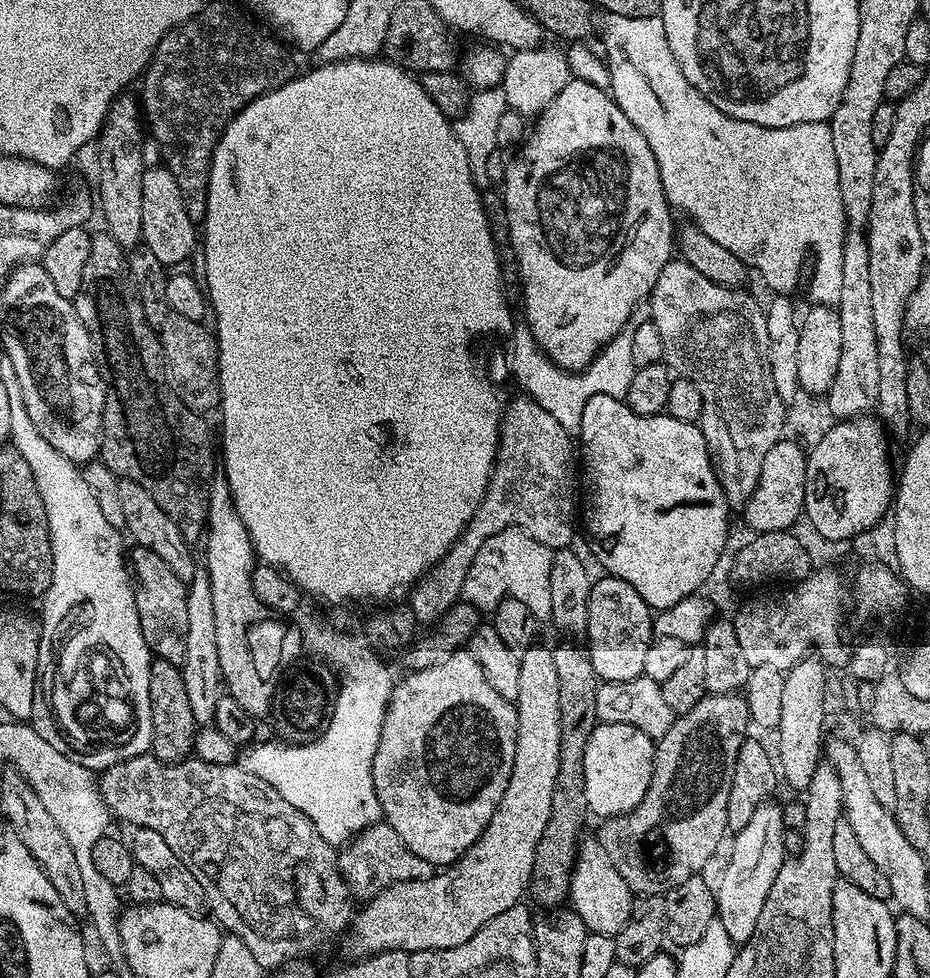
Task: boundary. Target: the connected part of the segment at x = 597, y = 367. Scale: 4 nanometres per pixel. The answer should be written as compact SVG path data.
M629 322L624 329L613 338L592 361L580 372L568 372L565 368L558 367L550 357L539 350L532 352L507 353L506 359L510 369L510 376L516 379L520 386L519 391L528 396L546 414L558 418L562 430L569 434L579 433L582 426L582 410L586 410L586 402L594 398L594 394L610 394L621 398L627 397L630 390L630 378L634 378L634 330L636 324Z

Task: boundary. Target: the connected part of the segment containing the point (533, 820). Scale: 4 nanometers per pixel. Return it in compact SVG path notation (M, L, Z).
M536 642L533 643L531 648L523 649L518 659L520 661L518 666L518 698L514 701L516 713L518 714L518 730L516 731L516 745L514 746L514 766L510 774L510 782L506 782L502 802L498 802L486 830L482 830L482 834L476 839L474 846L466 849L460 859L454 861L451 866L437 871L428 880L411 880L410 882L400 880L394 886L390 886L386 890L379 892L378 895L373 896L371 900L363 905L364 909L361 912L359 909L355 913L354 919L346 932L348 948L353 952L353 957L371 958L378 952L407 952L411 954L422 950L446 950L454 946L462 946L462 942L474 938L474 934L478 934L478 930L482 930L482 926L486 926L486 922L490 922L490 918L498 918L498 914L502 914L502 910L510 910L510 906L521 903L525 899L524 896L526 896L532 883L534 854L538 850L538 838L542 838L542 830L546 830L546 822L550 822L550 810L554 802L554 782L558 778L558 741L560 735L562 735L562 713L558 711L558 673L556 673L554 667L552 648L548 646L543 648L540 642Z

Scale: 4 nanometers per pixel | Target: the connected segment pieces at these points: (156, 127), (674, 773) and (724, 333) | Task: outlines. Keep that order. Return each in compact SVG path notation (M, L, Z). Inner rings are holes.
M214 2L194 14L194 18L171 28L162 42L158 42L139 85L138 100L142 105L143 123L150 139L158 146L160 164L174 174L186 214L190 214L194 222L203 221L206 214L212 155L224 127L250 102L262 94L278 90L294 75L292 60L288 57L289 49L279 39L271 35L263 36L254 25L248 24L249 17L244 16L239 16L228 4Z
M735 692L704 695L698 702L698 706L694 706L694 710L679 713L676 721L670 726L670 730L666 730L666 734L655 741L656 757L652 763L652 777L650 778L650 786L646 790L642 802L638 802L638 806L634 806L634 810L630 810L621 816L609 816L601 823L604 825L600 828L598 839L602 850L606 850L606 854L614 866L614 870L618 870L618 874L622 874L622 878L626 878L626 886L630 886L630 890L637 897L666 894L674 886L686 882L692 876L701 875L703 868L711 861L712 855L717 849L718 842L722 842L728 832L726 802L730 802L730 786L732 785L732 775L734 774L734 762L738 762L738 750L742 750L744 741L749 735L748 728L750 729L748 704L744 701L743 695Z
M673 258L666 266L662 266L662 274L658 274L658 282L654 282L654 290L650 297L652 304L652 316L650 322L658 326L658 334L662 334L662 346L664 347L664 360L669 369L677 377L694 382L698 386L698 394L702 394L702 414L698 421L702 434L708 443L708 451L712 454L712 468L716 472L718 482L724 491L724 497L729 509L740 510L747 504L750 494L754 494L754 486L758 486L758 474L762 474L762 462L770 446L774 446L782 439L786 432L785 411L786 401L774 390L774 378L770 378L770 362L768 361L768 339L766 338L766 308L763 303L759 304L750 293L744 292L743 287L727 288L694 270L683 258Z

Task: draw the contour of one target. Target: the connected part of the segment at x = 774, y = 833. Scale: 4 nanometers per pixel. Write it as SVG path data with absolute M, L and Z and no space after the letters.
M775 802L758 806L750 822L735 833L729 864L724 868L720 884L714 888L716 915L722 926L726 926L726 934L730 934L733 944L743 946L754 934L766 894L770 894L770 886L774 886L774 878L778 878L778 870L782 870L785 859L783 810Z

